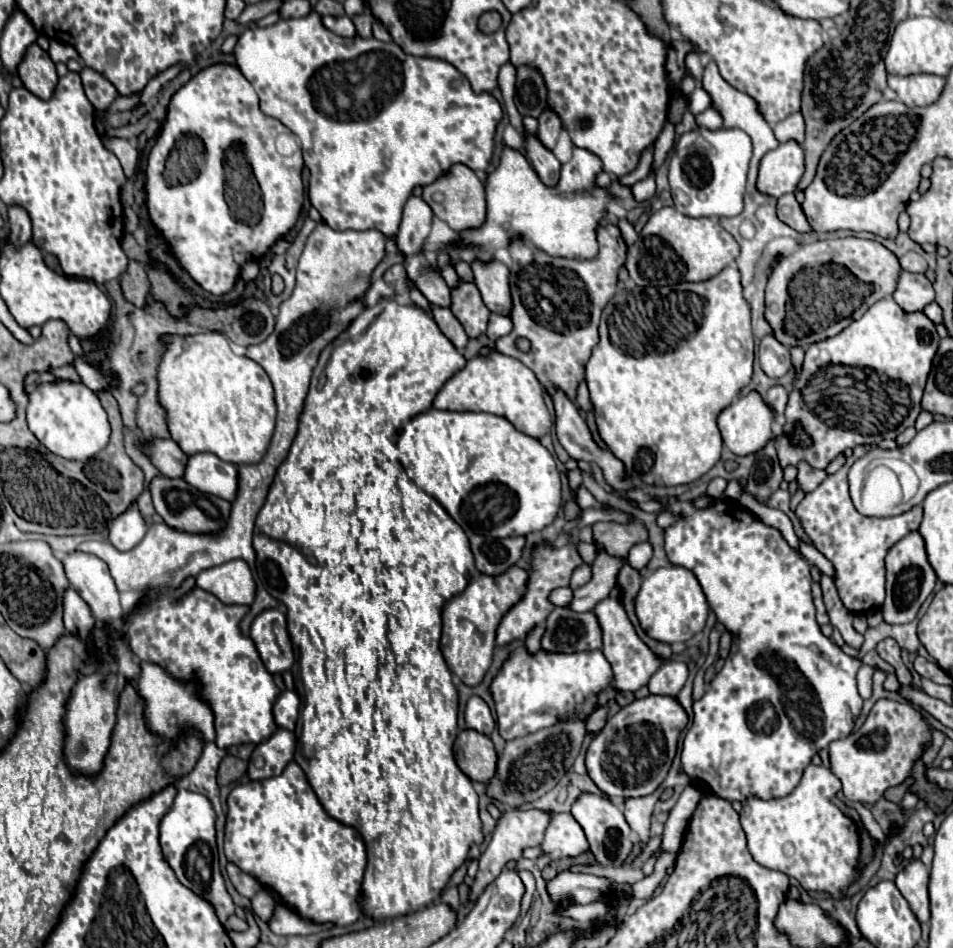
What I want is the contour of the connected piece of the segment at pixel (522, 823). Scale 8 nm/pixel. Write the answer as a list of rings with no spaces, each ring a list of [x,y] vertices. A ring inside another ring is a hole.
[[[506,809],[506,811],[502,811],[502,815],[500,815],[500,819],[496,823],[496,829],[492,833],[492,839],[490,839],[488,847],[484,849],[484,853],[480,855],[480,867],[478,867],[474,885],[470,889],[470,901],[476,899],[484,891],[484,887],[500,875],[500,871],[506,867],[508,861],[522,859],[522,851],[526,847],[536,847],[536,845],[542,843],[544,831],[546,831],[550,819],[552,819],[552,813],[542,811],[542,809],[526,809],[526,811],[522,811],[522,809]]]

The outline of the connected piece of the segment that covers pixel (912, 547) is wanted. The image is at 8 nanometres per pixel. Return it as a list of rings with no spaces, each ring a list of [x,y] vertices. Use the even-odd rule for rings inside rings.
[[[918,531],[908,533],[900,539],[886,555],[886,601],[882,605],[882,615],[886,623],[910,623],[926,597],[936,585],[936,573],[926,559],[924,539]]]

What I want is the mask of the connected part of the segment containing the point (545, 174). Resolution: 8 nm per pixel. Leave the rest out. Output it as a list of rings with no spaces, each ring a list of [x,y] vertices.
[[[524,131],[524,149],[526,149],[526,157],[530,159],[532,167],[540,175],[540,179],[546,185],[554,185],[558,181],[558,173],[560,173],[560,161],[554,157],[554,153],[550,149],[546,149],[538,141],[538,137],[528,131]]]

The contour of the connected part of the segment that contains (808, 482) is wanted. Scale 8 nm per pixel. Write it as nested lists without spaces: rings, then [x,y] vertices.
[[[804,461],[798,465],[798,483],[800,483],[802,491],[806,491],[806,493],[814,491],[824,479],[826,479],[826,471],[816,471]]]

